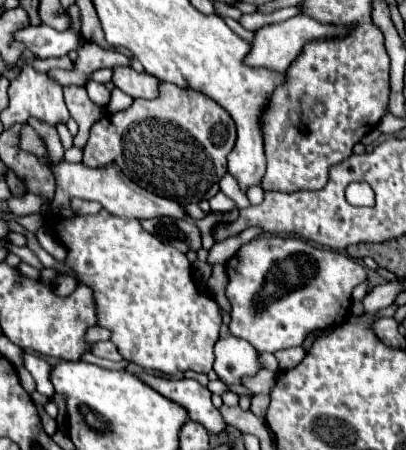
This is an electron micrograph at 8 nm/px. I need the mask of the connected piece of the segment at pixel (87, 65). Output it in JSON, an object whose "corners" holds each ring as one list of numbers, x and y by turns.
{"corners":[[86,41,80,49,78,49,78,61,74,63,72,71,64,71,64,69,52,69,50,77,56,79,60,85,86,85,88,75,96,69,102,67,116,67,116,65,130,65,130,59,114,49,102,49,96,43]]}

